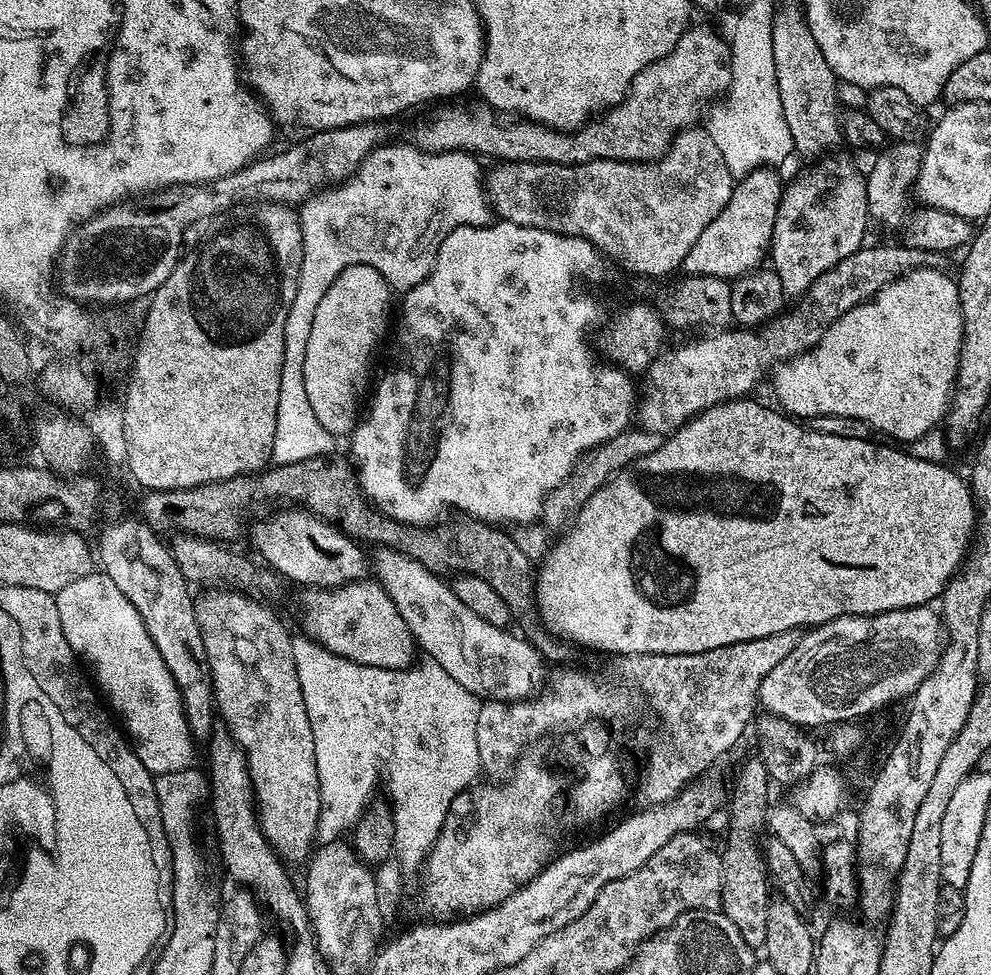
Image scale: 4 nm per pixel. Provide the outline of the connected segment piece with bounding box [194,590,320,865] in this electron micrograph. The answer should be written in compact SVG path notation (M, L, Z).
M204 590L201 593L200 597L195 597L194 609L204 659L208 661L208 673L212 675L214 707L219 719L224 719L223 727L243 752L244 761L248 764L260 833L281 861L289 865L303 865L309 859L316 840L320 787L316 777L312 731L294 666L293 637L288 636L287 626L264 605L267 603L259 599L235 590Z

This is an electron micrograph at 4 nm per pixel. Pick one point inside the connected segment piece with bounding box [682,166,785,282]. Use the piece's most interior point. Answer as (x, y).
(733, 244)

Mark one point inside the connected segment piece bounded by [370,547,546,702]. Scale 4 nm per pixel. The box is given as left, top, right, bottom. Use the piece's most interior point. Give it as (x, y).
(492, 662)

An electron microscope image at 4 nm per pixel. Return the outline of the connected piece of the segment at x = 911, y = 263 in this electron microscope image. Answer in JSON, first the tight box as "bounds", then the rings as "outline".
{"bounds":[638,242,945,437],"outline":[[[905,242],[868,247],[860,247],[850,254],[850,258],[842,258],[838,266],[826,270],[826,274],[811,284],[803,299],[793,303],[796,305],[792,312],[781,311],[780,315],[755,330],[748,326],[736,326],[731,330],[705,335],[708,336],[705,340],[680,344],[672,353],[669,351],[663,358],[655,360],[648,367],[648,385],[642,388],[638,400],[639,427],[667,437],[677,428],[683,428],[686,421],[693,420],[698,413],[728,400],[747,397],[751,393],[748,391],[763,378],[767,368],[775,369],[785,360],[814,347],[829,326],[842,318],[842,314],[871,300],[878,290],[890,286],[890,282],[902,278],[915,268],[945,267],[945,253],[911,248]]]}

